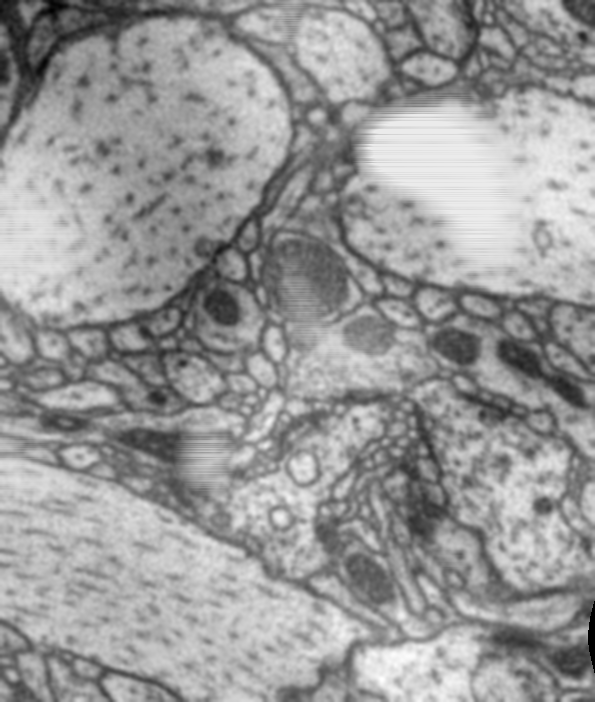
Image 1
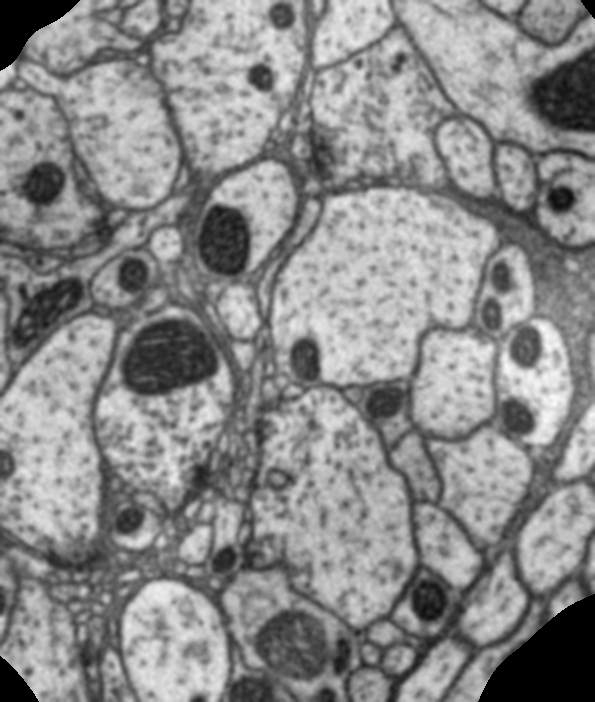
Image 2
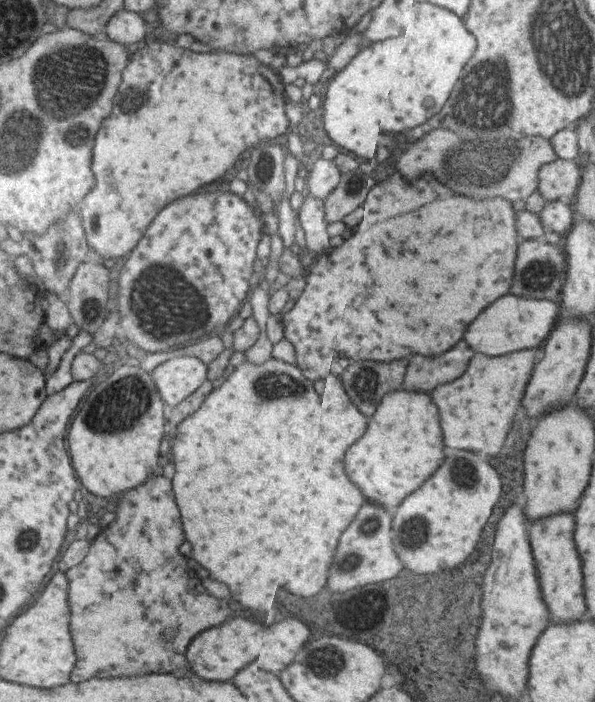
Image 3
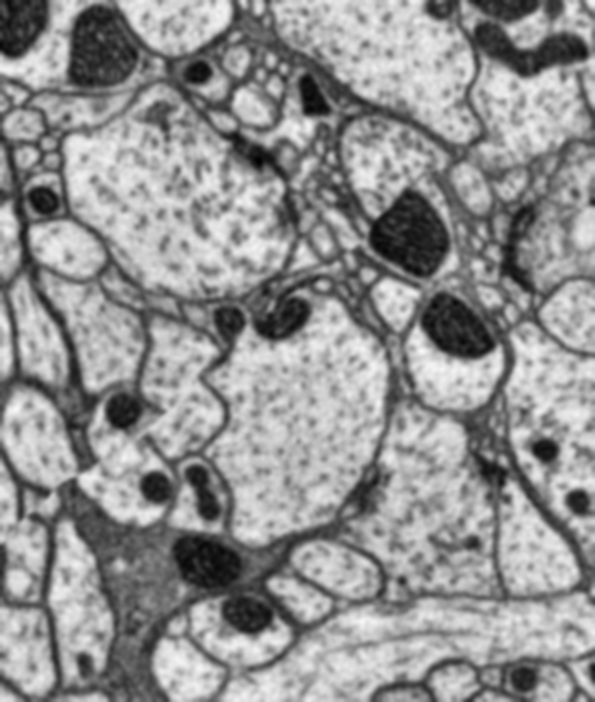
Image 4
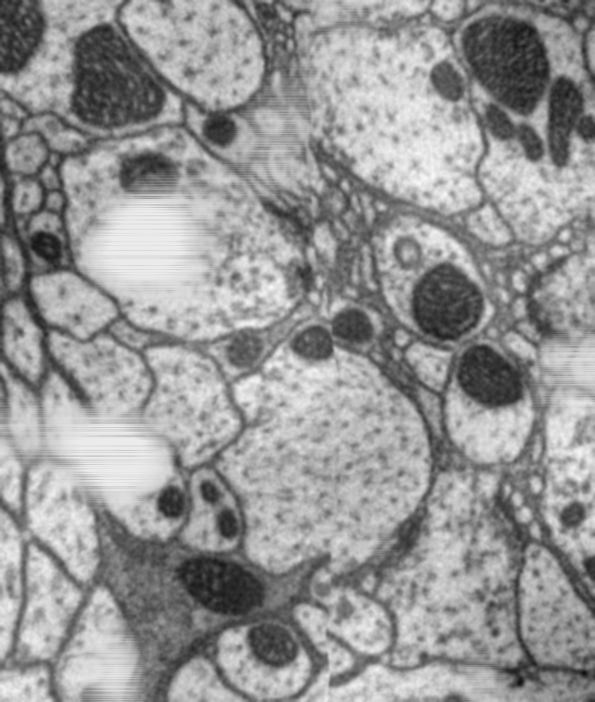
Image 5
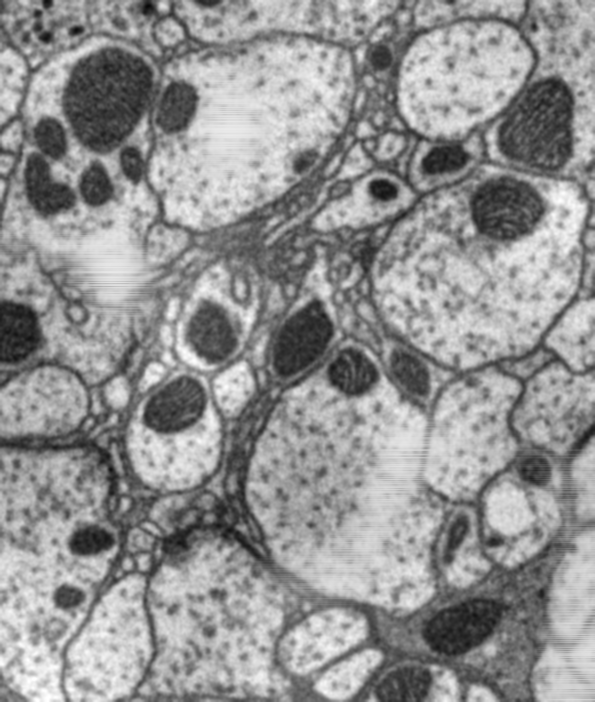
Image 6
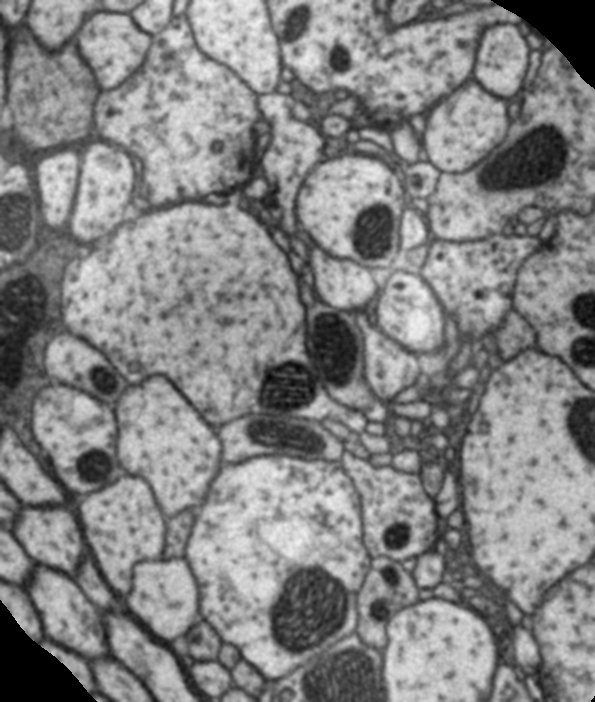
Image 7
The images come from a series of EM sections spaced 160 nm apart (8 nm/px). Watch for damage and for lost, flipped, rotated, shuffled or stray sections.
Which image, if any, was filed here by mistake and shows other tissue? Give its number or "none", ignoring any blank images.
1

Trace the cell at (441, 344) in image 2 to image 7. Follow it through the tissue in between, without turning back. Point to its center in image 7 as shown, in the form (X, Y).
(162, 437)

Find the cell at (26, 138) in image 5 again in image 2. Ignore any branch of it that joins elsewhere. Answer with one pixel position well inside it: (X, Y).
(370, 689)

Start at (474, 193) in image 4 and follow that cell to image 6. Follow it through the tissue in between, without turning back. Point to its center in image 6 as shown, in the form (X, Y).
(164, 245)

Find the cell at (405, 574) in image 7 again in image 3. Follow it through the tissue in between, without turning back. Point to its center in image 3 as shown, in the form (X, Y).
(353, 187)

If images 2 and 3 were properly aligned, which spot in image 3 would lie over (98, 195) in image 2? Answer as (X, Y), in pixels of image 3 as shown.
(10, 348)

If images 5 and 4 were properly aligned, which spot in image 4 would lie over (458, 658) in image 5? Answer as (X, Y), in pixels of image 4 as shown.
(441, 599)

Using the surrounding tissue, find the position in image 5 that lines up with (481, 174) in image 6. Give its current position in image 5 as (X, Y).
(176, 138)

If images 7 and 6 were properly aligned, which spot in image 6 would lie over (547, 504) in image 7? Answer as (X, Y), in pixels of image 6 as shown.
(269, 96)

